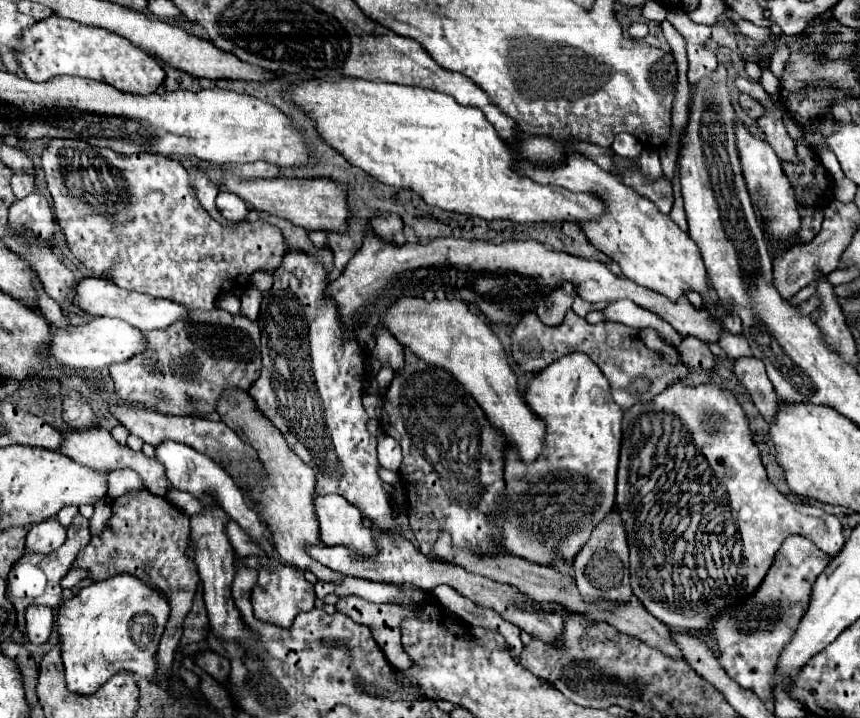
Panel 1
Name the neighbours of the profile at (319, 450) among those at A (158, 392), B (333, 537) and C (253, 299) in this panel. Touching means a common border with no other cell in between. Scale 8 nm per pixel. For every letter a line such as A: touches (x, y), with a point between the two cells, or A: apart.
A: touches (260, 354)
B: touches (344, 499)
C: touches (260, 306)

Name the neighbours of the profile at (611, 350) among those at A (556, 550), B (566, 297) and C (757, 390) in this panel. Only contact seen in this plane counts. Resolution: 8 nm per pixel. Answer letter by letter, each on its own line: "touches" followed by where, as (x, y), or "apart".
A: touches (593, 364)
B: touches (551, 325)
C: apart

